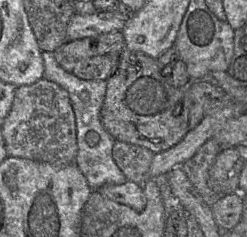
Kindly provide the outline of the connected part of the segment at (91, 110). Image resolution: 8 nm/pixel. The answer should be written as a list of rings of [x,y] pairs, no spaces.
[[[42,52],[44,74],[43,78],[53,81],[68,92],[75,115],[77,155],[76,165],[85,176],[89,187],[97,190],[105,184],[124,184],[127,178],[112,157],[115,142],[113,136],[106,131],[100,120],[100,110],[105,98],[106,80],[83,80],[64,70],[56,61],[54,53]]]

